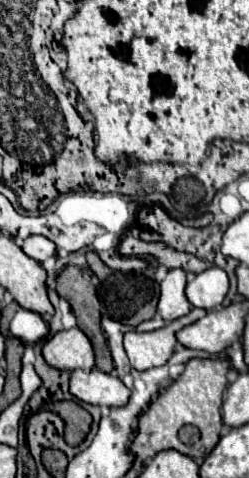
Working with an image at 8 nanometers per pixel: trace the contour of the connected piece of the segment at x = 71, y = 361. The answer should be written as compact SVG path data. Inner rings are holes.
M79 327L55 333L43 345L43 357L55 369L91 371L95 367L91 341Z

